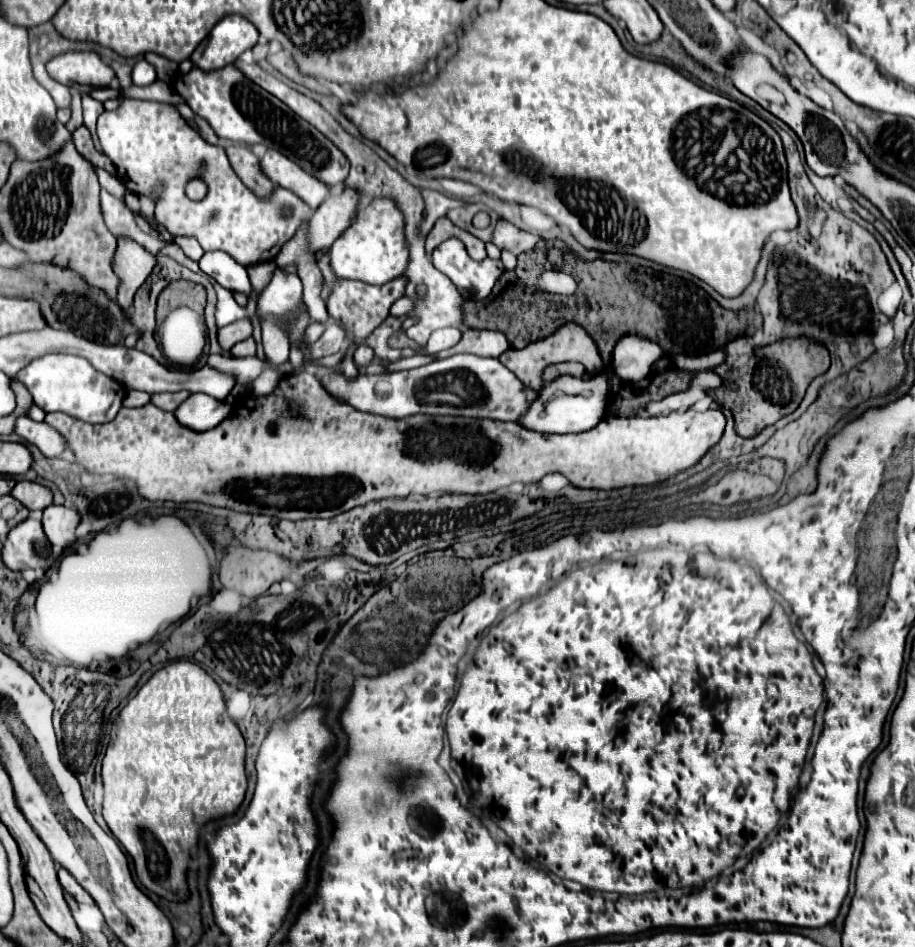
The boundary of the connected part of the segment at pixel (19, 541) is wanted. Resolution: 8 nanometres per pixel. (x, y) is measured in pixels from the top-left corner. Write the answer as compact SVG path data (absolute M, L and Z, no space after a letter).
M41 510L31 511L26 521L16 525L16 529L8 533L2 549L2 559L6 567L10 567L12 571L22 571L26 567L32 567L32 569L50 567L52 555L40 557L34 549L36 539L46 539L41 523L42 514Z

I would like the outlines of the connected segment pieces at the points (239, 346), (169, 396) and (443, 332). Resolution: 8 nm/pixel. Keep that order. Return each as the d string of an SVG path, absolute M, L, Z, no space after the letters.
M248 337L248 339L244 339L244 341L240 341L240 343L236 343L234 347L232 347L232 353L234 353L234 357L242 357L242 355L254 355L254 339L252 337Z
M180 391L180 393L156 393L156 395L150 395L152 403L164 411L174 411L186 397L188 393L186 391Z
M446 327L446 329L438 329L432 333L428 345L426 345L426 351L428 353L438 353L438 351L444 351L444 349L450 349L454 347L458 341L460 341L462 333L460 329L452 329L452 327Z

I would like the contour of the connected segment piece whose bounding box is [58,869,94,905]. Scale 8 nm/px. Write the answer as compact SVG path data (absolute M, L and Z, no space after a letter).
M60 869L60 871L58 871L58 879L60 879L62 889L64 889L66 893L70 893L78 903L88 903L88 905L90 905L90 903L94 903L94 901L92 901L92 897L84 891L84 887L80 887L80 885L78 885L78 881L74 881L74 879L72 879L72 875L70 875L66 869Z

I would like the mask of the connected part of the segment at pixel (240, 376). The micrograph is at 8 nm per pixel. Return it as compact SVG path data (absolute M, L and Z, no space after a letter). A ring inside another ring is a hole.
M210 355L208 357L208 365L224 371L224 373L232 373L236 375L236 381L250 385L264 369L264 361L256 359L256 357L242 357L242 359L234 359L234 357L222 357L222 355Z

